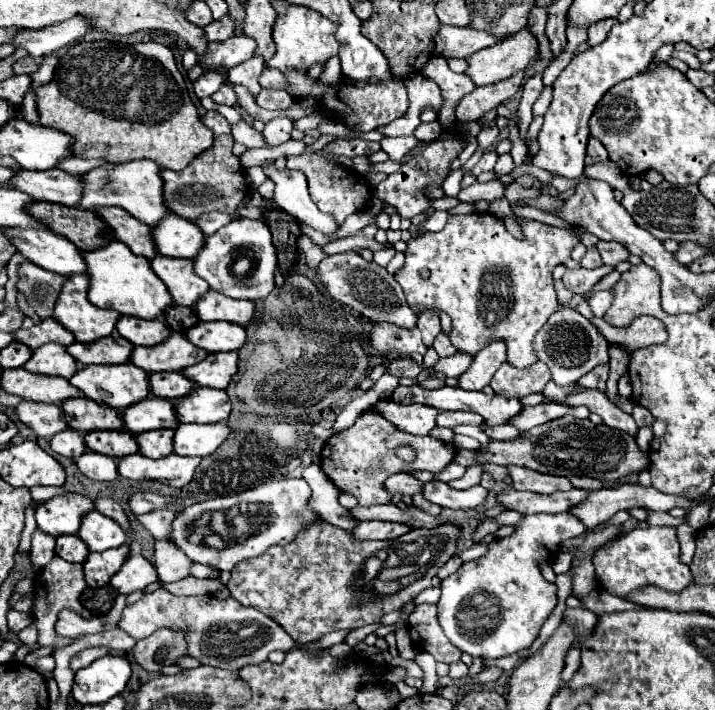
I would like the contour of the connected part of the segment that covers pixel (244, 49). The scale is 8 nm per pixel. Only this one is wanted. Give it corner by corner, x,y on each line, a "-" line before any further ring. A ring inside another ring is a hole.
244,32
234,34
234,36
230,36
230,40
210,42
206,58
202,58
202,64
210,66
210,68
218,68
218,66
232,68
232,66
252,58
254,50
256,50
256,42
250,36
244,36

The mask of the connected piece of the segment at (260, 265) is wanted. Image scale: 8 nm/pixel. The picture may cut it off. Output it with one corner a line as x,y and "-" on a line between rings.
232,220
220,228
214,236
206,236
206,248
194,258
194,268
212,290
244,300
264,300
274,288
274,270
278,262
278,250
272,242
272,234
264,220

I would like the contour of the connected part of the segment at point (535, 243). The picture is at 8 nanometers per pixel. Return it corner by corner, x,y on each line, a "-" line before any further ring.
488,212
450,216
444,230
422,232
408,242
406,262
394,276
414,312
420,312
420,308
436,308
452,318
452,344
460,352
476,354
492,340
506,340
508,362
526,368
536,362
532,350
534,334
546,324
548,316
558,310
552,270
570,258
574,246
582,242
580,234
586,230
574,224
568,224
568,228
556,228
528,218
518,218
518,226
522,228
524,238
512,236
504,222

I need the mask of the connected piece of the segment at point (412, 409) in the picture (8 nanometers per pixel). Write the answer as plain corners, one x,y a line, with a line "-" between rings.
392,400
378,402
376,408
378,408
378,412
382,412
382,416
388,416
388,420
396,428
402,428
410,434
428,434
436,426
436,416
440,412
428,404
402,406

